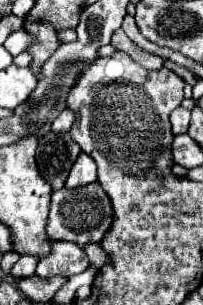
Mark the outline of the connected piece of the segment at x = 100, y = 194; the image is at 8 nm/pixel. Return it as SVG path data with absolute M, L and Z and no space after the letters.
M90 183L78 189L62 187L60 191L52 193L50 213L48 213L48 223L46 223L46 231L50 239L72 241L84 247L86 243L100 243L100 239L110 229L110 225L112 225L112 205L104 189L100 187L100 183Z

